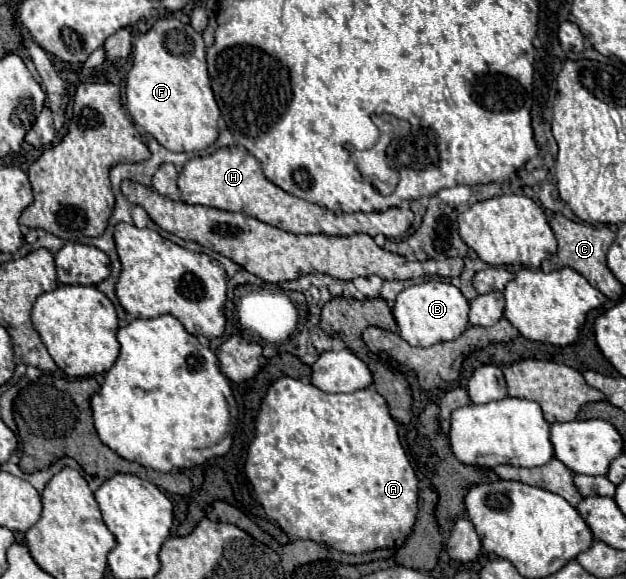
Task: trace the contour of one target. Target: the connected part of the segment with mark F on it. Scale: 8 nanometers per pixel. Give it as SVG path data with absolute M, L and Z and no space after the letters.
M177 18L157 20L149 32L135 40L125 98L127 110L137 128L151 134L167 150L203 150L219 136L217 120L221 112L209 84L203 38Z

